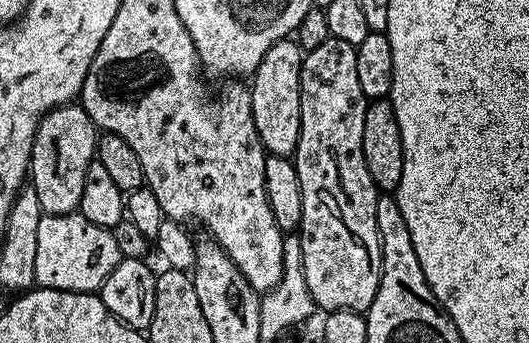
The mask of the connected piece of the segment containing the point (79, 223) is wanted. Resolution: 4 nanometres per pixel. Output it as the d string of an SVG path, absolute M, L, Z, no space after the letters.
M79 212L47 214L39 220L39 240L35 251L35 283L38 287L80 294L100 291L108 274L121 259L112 229L91 224L91 220Z

